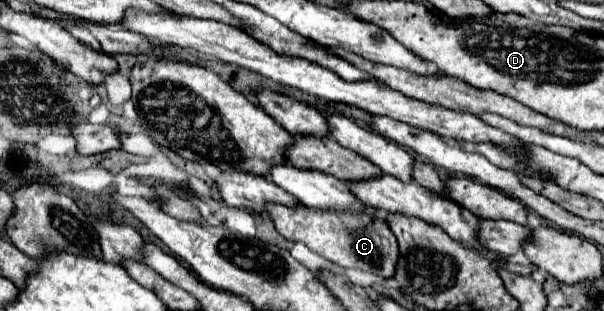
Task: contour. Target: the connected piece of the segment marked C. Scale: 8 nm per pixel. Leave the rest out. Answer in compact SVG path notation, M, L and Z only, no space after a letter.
M270 206L270 218L274 220L276 230L292 242L306 244L312 252L324 256L326 260L342 268L358 268L372 272L380 278L392 278L396 274L396 260L400 258L398 242L388 226L382 222L370 222L370 218L358 218L356 214L334 214L322 210L290 210L284 206Z

